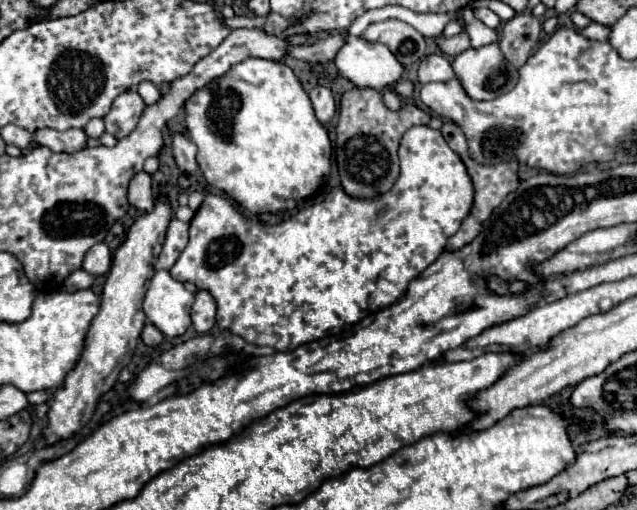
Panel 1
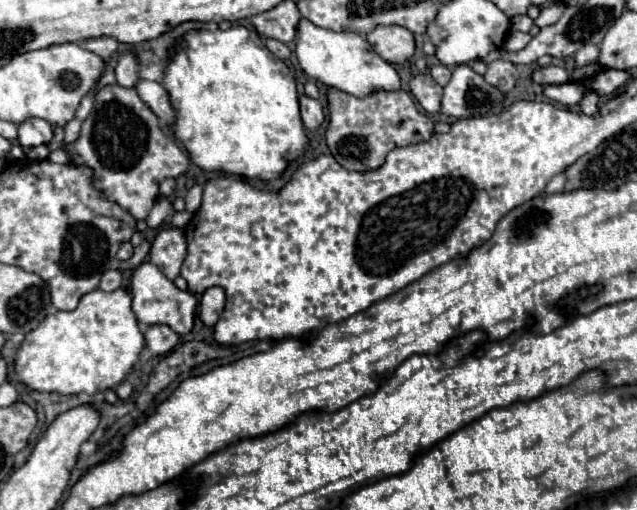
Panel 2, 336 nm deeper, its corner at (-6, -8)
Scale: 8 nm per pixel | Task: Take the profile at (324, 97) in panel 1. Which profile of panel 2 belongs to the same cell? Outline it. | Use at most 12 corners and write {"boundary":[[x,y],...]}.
{"boundary":[[301,96],[301,120],[307,130],[323,124],[323,104]]}

